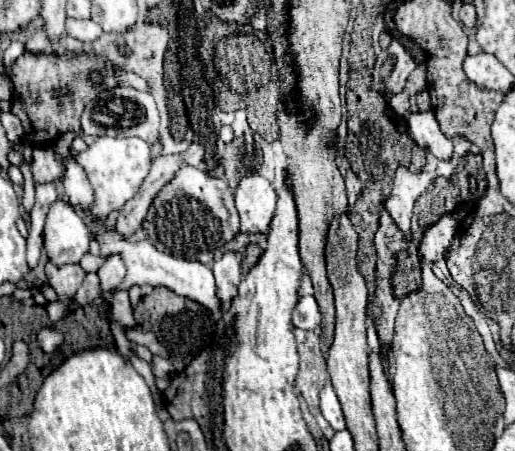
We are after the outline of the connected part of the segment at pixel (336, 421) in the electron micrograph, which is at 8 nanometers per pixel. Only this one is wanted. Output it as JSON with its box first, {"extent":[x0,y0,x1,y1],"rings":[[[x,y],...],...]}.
{"extent":[320,384,346,430],"rings":[[[326,384],[326,386],[322,388],[322,392],[320,392],[320,410],[322,410],[322,416],[328,420],[328,424],[330,424],[334,430],[346,430],[344,414],[342,414],[338,396],[336,396],[336,392],[332,390],[332,384]]]}

